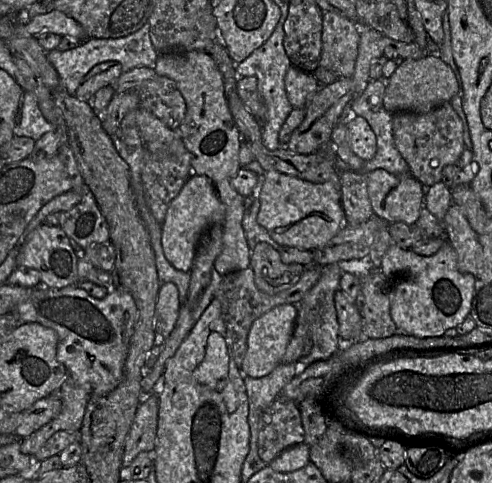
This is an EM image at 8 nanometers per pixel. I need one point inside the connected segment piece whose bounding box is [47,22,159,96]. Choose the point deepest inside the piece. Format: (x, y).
(135, 50)

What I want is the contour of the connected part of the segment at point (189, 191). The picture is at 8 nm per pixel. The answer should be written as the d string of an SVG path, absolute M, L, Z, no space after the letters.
M192 175L167 210L162 224L162 246L167 260L178 270L189 272L201 235L212 224L223 223L225 206L213 181L202 175Z

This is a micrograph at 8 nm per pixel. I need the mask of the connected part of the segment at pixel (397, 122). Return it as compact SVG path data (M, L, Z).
M450 102L426 113L393 114L392 120L395 144L407 162L410 174L425 188L440 182L442 169L447 165L455 165L465 148L463 123Z

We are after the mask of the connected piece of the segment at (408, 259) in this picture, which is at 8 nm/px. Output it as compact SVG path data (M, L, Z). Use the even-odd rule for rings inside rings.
M444 243L436 253L430 256L421 256L410 249L392 244L384 254L380 268L390 281L391 318L404 334L419 338L444 336L448 329L457 327L469 316L475 279L473 275L461 273L458 270L456 252L450 243Z

